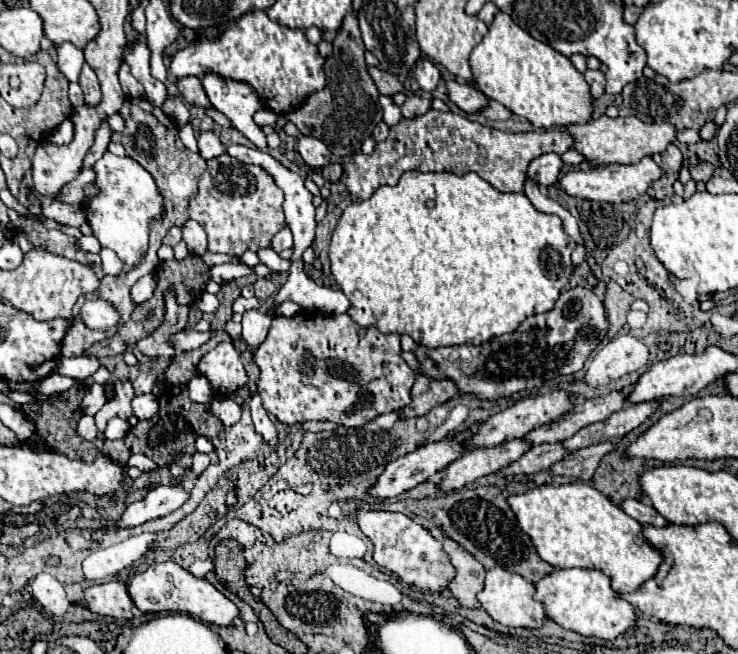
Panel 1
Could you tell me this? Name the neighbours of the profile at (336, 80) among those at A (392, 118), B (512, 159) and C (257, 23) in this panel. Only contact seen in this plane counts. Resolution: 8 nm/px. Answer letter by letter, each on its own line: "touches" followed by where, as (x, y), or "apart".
A: touches (380, 107)
B: touches (353, 155)
C: touches (311, 93)

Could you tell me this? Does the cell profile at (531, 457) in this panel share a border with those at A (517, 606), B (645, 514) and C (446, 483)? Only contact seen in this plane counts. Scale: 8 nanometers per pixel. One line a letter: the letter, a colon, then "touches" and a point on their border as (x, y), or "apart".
A: apart
B: apart
C: touches (519, 457)

